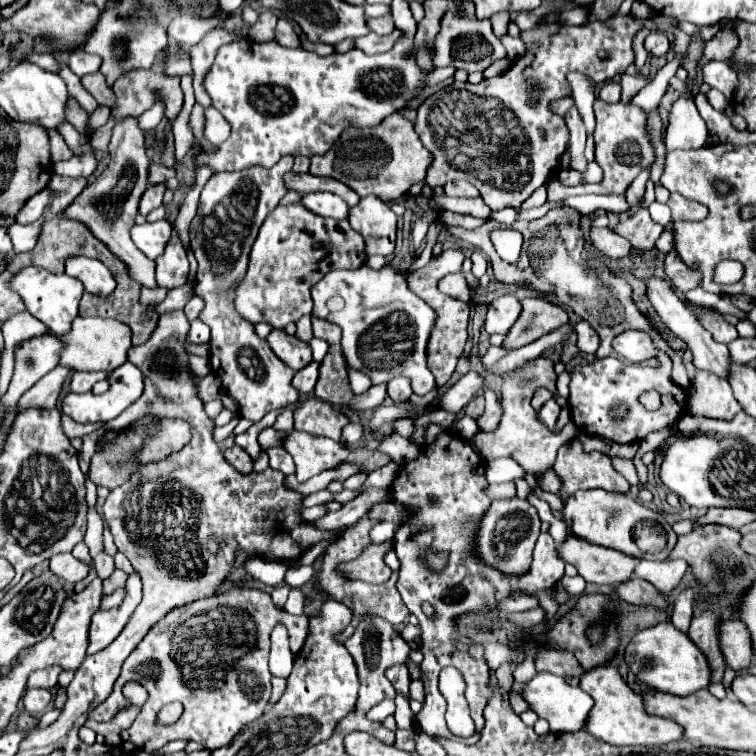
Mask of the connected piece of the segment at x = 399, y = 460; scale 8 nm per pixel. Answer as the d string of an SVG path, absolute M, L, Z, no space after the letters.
M393 432L391 436L385 436L383 440L381 440L381 452L385 452L387 456L391 456L391 460L399 466L399 468L403 468L405 464L409 464L409 462L413 462L413 460L417 460L417 456L419 456L419 452L421 452L421 448L413 448L413 444L409 442L409 440L405 440L403 436L399 436L397 432Z

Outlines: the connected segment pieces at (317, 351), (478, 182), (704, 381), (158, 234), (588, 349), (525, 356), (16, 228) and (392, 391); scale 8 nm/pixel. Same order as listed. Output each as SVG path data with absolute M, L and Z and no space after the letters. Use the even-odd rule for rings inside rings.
M313 338L309 344L311 344L311 348L313 348L313 360L315 360L315 362L321 362L321 360L325 358L325 354L329 352L329 342L319 340L319 338Z
M617 14L605 22L585 26L539 24L535 30L521 34L527 50L503 76L485 78L479 84L453 82L445 88L445 94L443 90L431 94L417 108L413 122L419 140L433 154L425 184L439 188L447 180L467 180L481 192L493 212L521 206L553 170L557 172L559 156L567 148L569 130L565 120L549 112L551 100L571 94L567 72L583 72L595 84L623 74L635 60L633 38L643 28L643 20L633 14ZM599 50L611 54L601 58ZM529 80L535 80L539 88L535 104L529 102ZM539 128L545 130L545 138L539 136Z
M697 370L693 388L695 394L689 400L691 414L717 420L733 420L733 416L741 412L741 406L737 404L727 380L721 380L719 376L713 376L705 370Z
M159 220L159 222L145 222L145 224L135 224L131 228L131 238L135 242L135 246L151 260L155 260L167 240L171 236L171 224L167 220Z
M581 320L575 326L575 334L577 334L577 348L583 354L595 354L597 352L597 348L599 348L599 336L597 336L597 332L585 320Z
M565 324L563 328L559 328L557 332L543 336L543 340L537 340L533 344L529 344L527 348L519 348L517 352L505 352L501 346L489 346L485 354L481 354L481 362L487 374L503 374L509 372L515 366L521 366L523 362L541 356L543 352L547 352L549 348L553 348L559 342L567 342L569 334L573 332L573 326Z
M53 196L43 212L43 216L29 224L29 226L21 226L21 224L13 224L9 226L9 236L11 236L11 242L13 242L13 250L19 254L19 252L27 252L27 250L33 250L35 244L37 244L37 236L41 234L41 226L45 222L45 218L49 216L49 210L51 210L51 204L53 204Z
M397 378L397 380L391 380L391 382L387 384L387 396L389 396L395 404L407 402L411 394L413 394L411 384L409 384L409 380L405 380L405 378Z

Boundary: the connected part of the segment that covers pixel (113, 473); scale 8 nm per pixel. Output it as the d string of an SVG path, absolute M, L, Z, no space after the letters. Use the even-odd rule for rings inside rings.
M143 418L137 424L133 424L127 434L121 434L121 444L109 444L109 448L105 448L103 452L97 452L91 460L89 466L89 478L95 484L101 484L105 488L117 488L121 486L139 466L133 460L133 452L137 452L137 448L141 448L141 440L145 438L145 430L149 426L153 426L155 418ZM117 464L123 464L121 468L117 468Z

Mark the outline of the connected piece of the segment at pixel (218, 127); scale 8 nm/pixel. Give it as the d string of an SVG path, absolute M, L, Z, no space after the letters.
M205 108L205 128L203 128L203 134L205 134L205 140L209 140L213 146L221 144L221 140L227 140L229 138L229 124L227 120L215 110L215 108Z

